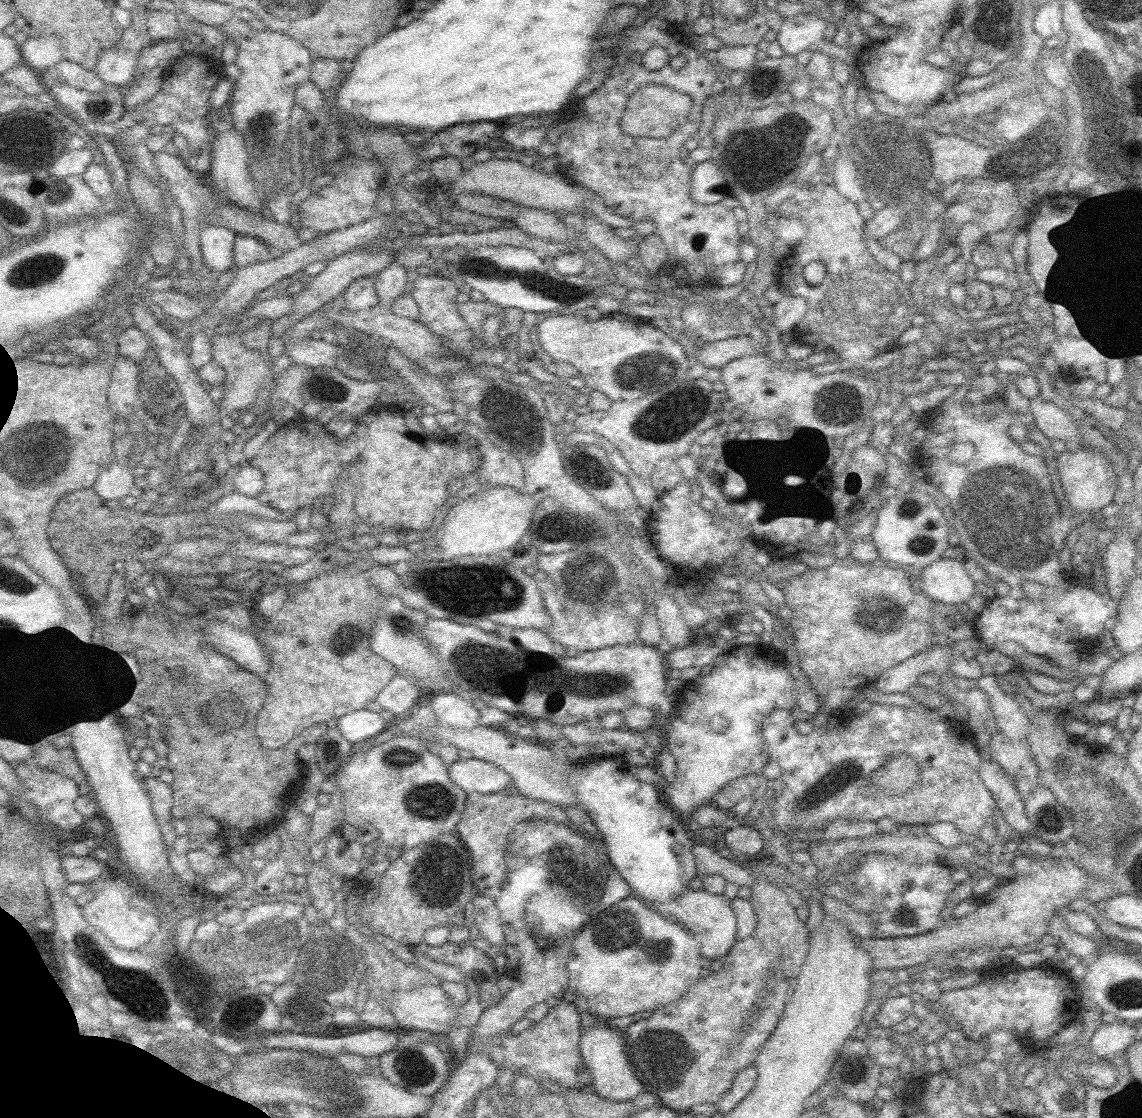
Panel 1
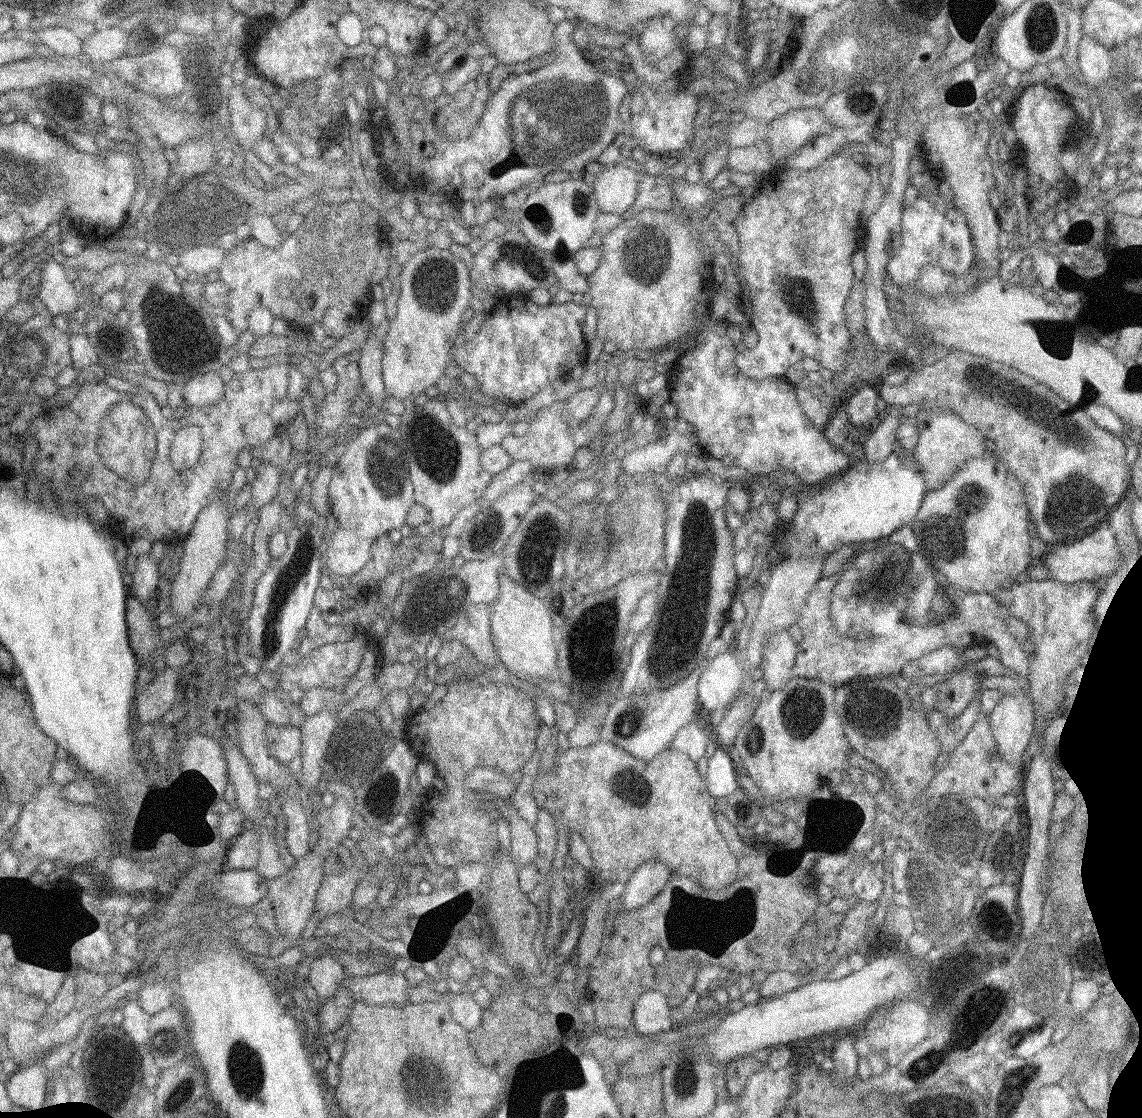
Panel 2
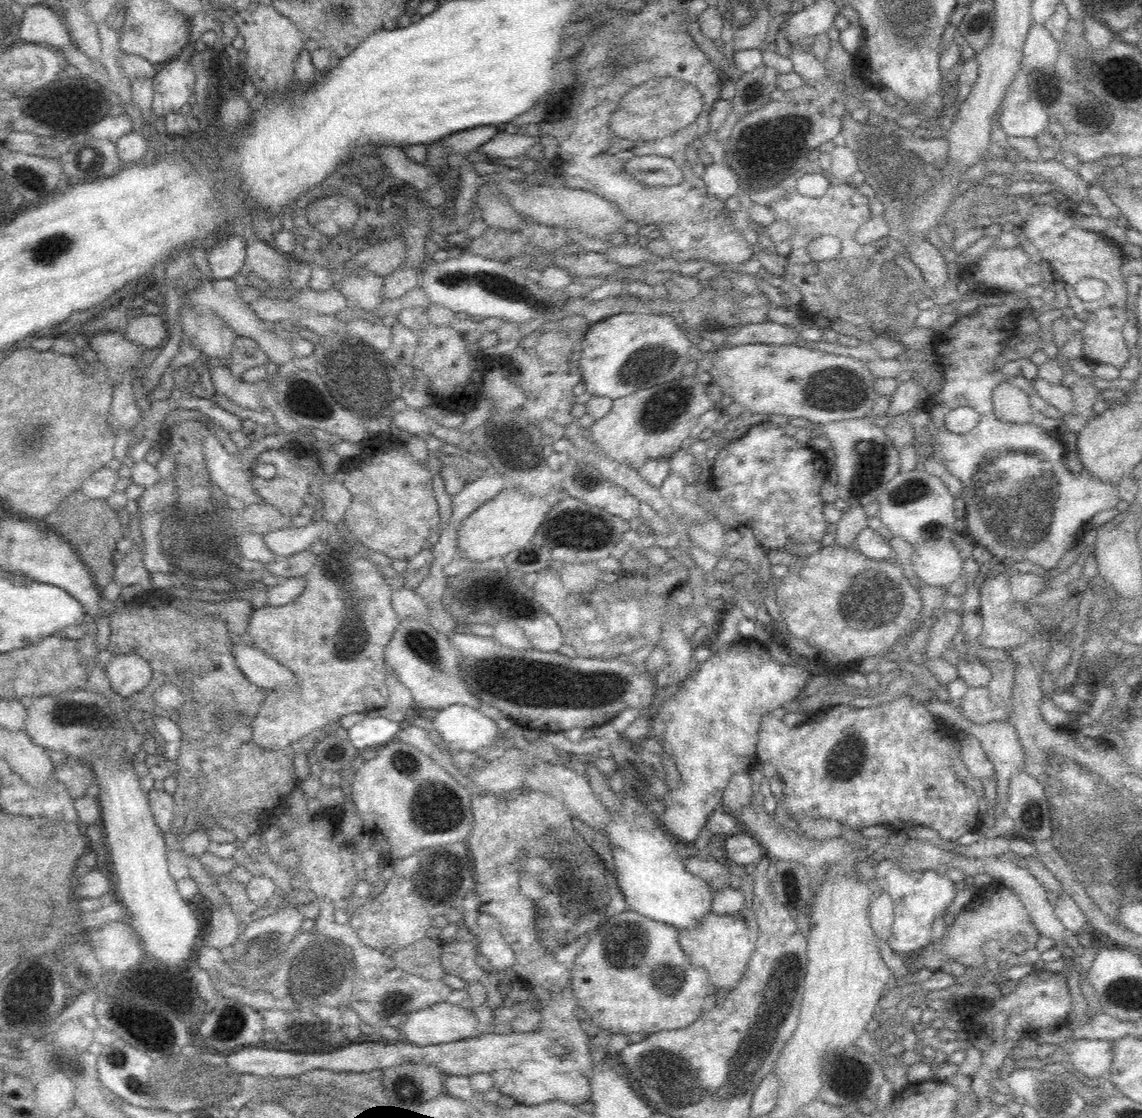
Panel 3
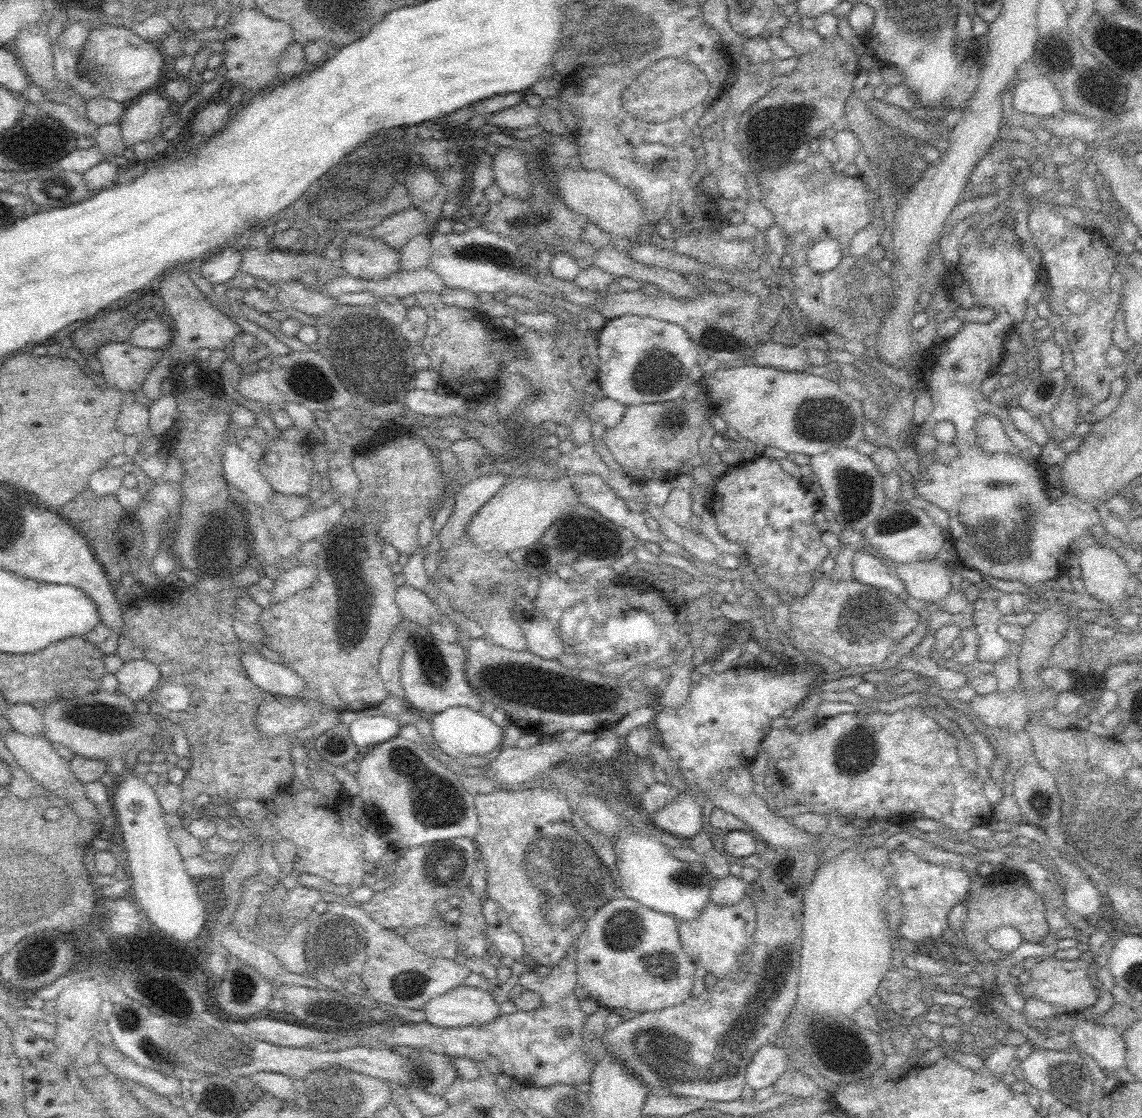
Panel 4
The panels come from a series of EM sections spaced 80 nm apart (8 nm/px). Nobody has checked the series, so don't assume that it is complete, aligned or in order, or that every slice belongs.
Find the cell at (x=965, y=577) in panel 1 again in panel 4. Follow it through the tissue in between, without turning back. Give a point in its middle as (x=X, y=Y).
(x=929, y=582)

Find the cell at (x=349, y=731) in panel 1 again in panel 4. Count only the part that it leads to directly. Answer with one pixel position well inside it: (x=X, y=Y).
(x=371, y=728)

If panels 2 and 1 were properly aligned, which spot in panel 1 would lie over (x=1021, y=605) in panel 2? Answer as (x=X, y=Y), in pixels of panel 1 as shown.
(x=557, y=1011)

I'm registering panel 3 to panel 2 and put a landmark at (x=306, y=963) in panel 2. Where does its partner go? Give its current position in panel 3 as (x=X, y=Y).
(x=151, y=311)

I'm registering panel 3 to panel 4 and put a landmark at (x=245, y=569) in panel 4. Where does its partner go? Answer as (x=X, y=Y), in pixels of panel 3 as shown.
(x=241, y=573)

